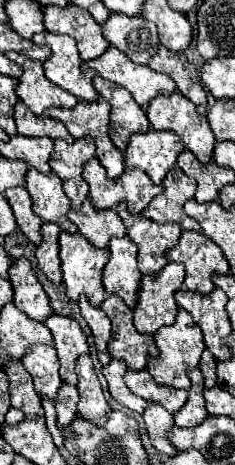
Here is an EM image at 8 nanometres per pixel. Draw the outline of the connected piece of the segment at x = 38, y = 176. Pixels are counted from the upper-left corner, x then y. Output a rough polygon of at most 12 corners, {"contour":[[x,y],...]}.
{"contour":[[26,172],[32,210],[62,230],[70,200],[54,172]]}

